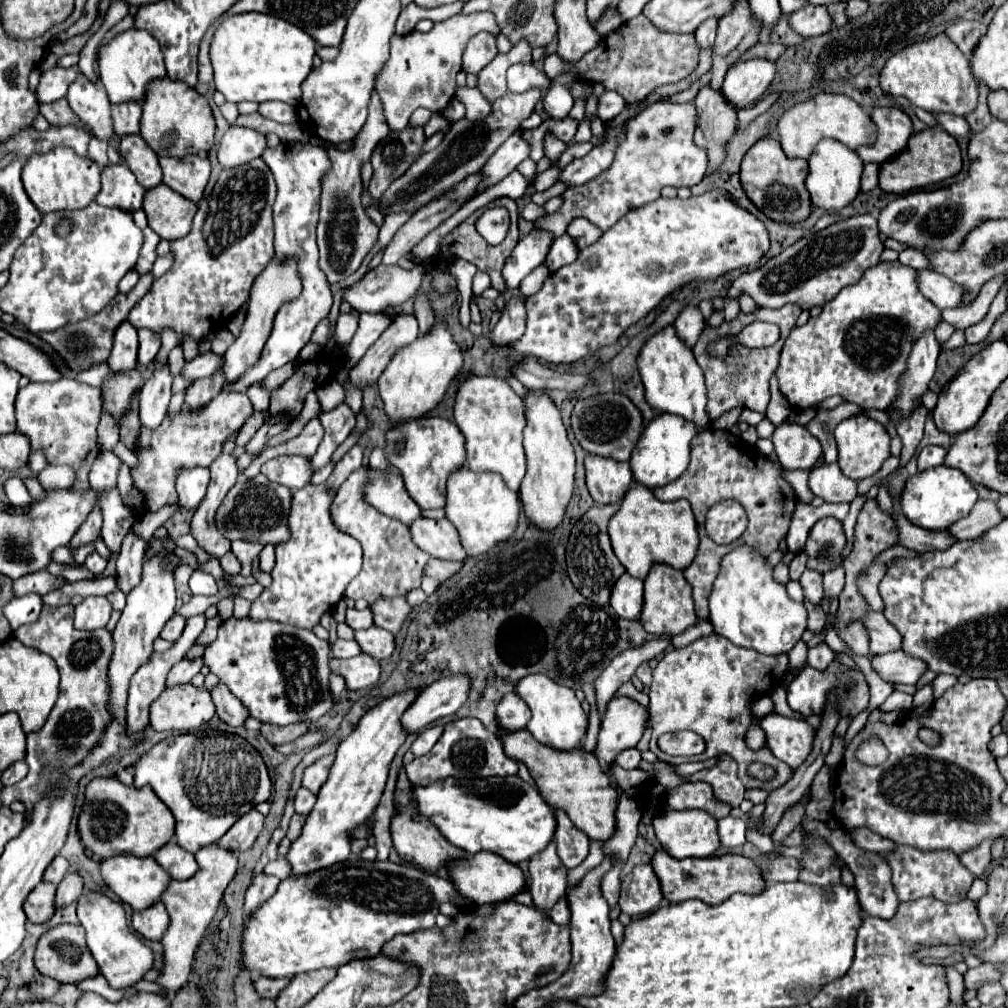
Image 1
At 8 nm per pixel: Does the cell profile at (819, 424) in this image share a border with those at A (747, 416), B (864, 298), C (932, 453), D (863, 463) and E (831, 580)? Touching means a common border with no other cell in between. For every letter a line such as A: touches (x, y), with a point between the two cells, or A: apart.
A: apart
B: touches (856, 404)
C: apart
D: touches (836, 427)
E: apart

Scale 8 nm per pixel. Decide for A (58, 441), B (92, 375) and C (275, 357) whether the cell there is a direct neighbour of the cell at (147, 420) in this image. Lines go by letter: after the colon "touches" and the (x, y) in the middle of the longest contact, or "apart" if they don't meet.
A: apart
B: apart
C: apart

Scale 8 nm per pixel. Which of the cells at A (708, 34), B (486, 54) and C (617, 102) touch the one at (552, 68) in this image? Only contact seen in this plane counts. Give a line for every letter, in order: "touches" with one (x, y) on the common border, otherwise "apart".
A: touches (696, 43)
B: apart
C: touches (618, 94)

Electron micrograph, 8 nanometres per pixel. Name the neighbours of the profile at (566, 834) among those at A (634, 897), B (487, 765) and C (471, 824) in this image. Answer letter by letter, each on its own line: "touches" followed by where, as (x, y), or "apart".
A: apart
B: apart
C: touches (556, 825)

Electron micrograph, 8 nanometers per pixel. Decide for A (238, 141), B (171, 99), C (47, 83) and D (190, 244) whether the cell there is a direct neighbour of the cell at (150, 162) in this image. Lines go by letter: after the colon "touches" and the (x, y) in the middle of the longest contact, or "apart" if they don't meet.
A: apart
B: touches (148, 145)
C: apart
D: apart

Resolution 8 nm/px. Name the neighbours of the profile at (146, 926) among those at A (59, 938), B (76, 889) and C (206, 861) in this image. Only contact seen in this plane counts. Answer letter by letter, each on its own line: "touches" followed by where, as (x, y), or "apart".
A: apart
B: apart
C: touches (168, 916)

